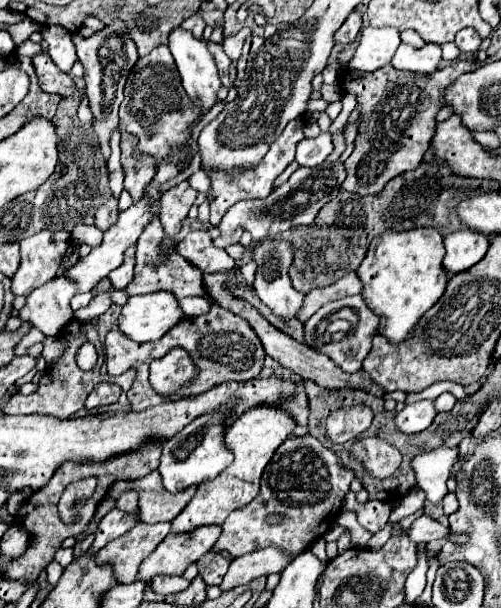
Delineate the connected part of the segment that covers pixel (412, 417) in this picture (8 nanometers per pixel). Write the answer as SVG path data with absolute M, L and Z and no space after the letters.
M423 399L411 405L405 405L403 411L397 413L395 423L403 433L419 433L419 431L425 431L433 423L435 415L437 415L435 403Z

